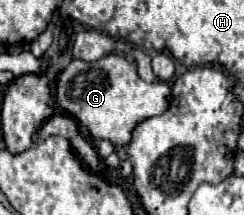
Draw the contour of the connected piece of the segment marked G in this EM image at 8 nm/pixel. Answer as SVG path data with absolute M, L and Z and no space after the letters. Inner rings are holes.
M109 54L95 62L73 60L57 82L57 102L85 124L95 140L111 140L115 146L127 146L135 126L147 118L159 116L171 102L169 82L145 82L137 74L137 64L121 54Z

